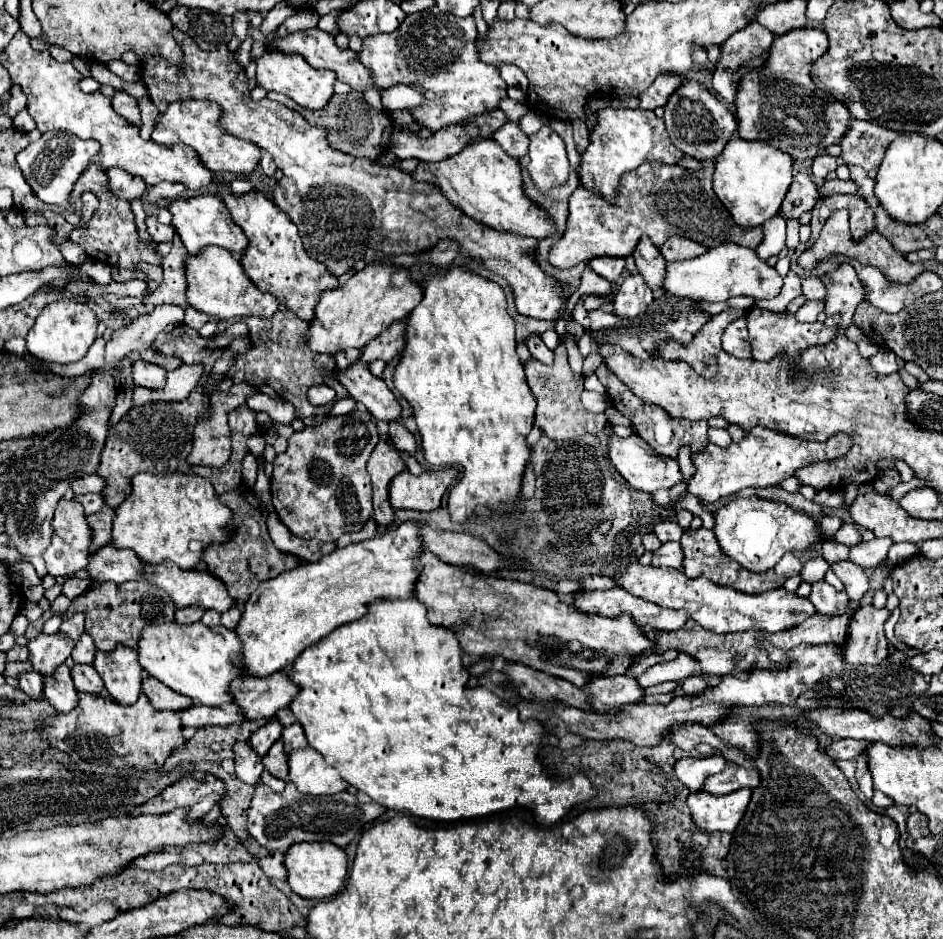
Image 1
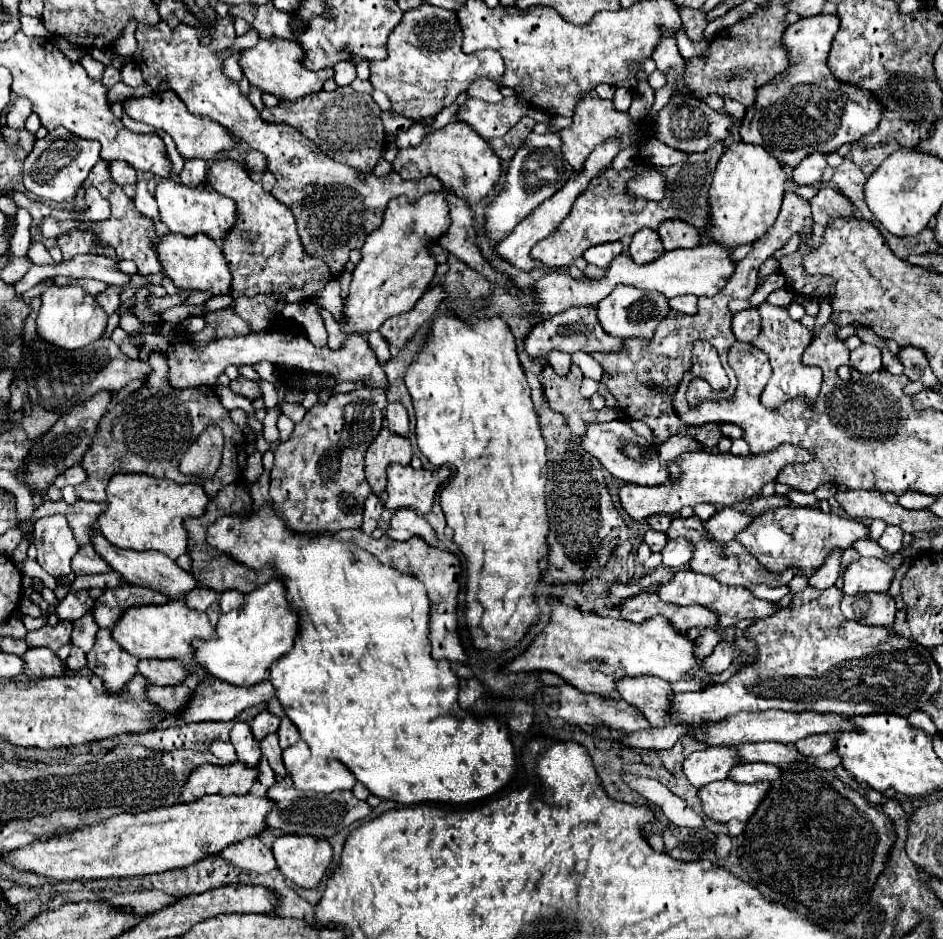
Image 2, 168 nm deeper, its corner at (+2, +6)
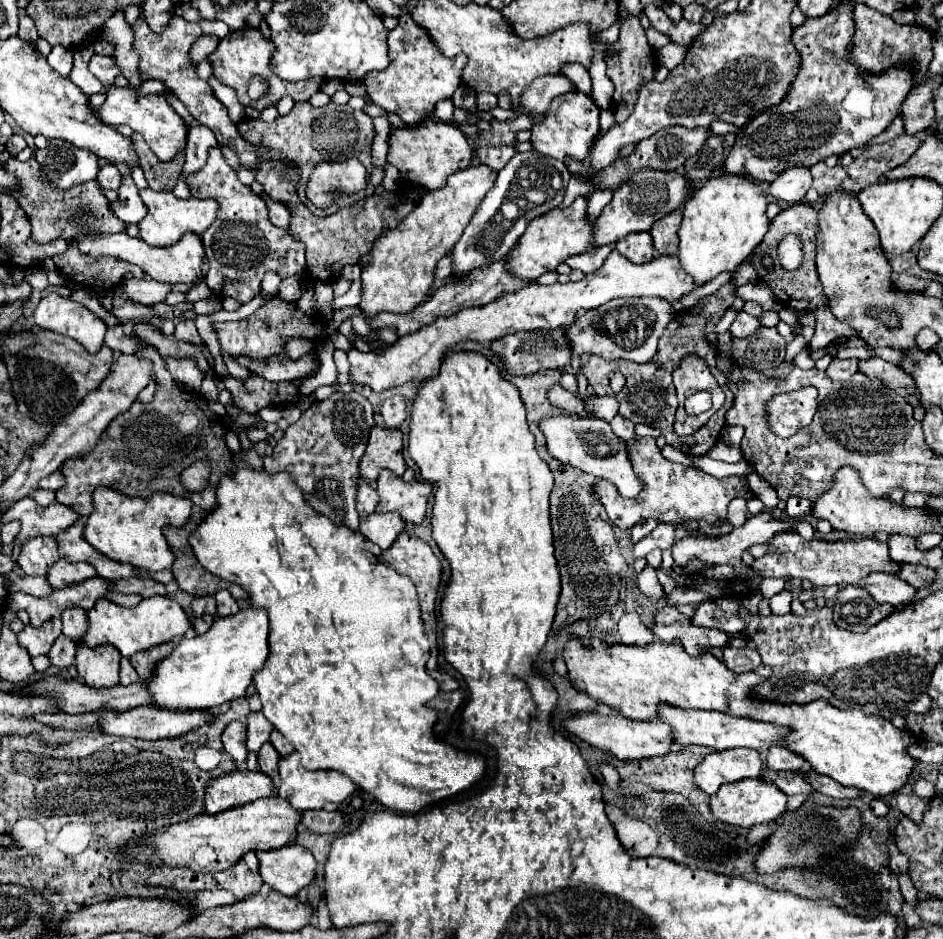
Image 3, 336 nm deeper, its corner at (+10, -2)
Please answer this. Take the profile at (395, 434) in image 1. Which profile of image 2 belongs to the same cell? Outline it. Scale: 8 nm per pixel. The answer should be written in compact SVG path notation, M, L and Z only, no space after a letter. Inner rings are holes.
M394 402L386 408L386 428L398 436L408 436L408 412L402 404Z

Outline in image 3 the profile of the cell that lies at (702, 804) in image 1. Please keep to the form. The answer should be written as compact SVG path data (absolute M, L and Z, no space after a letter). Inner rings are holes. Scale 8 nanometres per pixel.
M762 778L738 780L736 784L724 784L710 798L710 808L712 808L712 814L722 822L728 822L728 824L740 826L740 828L752 828L756 824L776 820L780 814L784 814L786 812L786 794L780 788L776 788L774 784L764 782Z

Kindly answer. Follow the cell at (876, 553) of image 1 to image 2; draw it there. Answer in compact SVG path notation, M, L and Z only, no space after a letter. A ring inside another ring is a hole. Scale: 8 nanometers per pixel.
M886 526L886 530L884 530L884 534L880 536L878 544L880 544L888 554L894 554L894 552L898 552L900 546L902 546L902 536L904 536L904 532L900 532L898 526Z

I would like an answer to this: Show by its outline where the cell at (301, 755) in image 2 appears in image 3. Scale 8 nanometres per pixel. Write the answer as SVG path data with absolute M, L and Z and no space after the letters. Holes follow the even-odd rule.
M298 752L284 756L280 760L280 788L278 788L278 796L288 800L294 808L300 810L320 810L326 804L344 804L356 790L356 786L352 784L352 780L348 776L344 776L342 772L336 770L318 770L318 772L310 772L300 764L300 756Z

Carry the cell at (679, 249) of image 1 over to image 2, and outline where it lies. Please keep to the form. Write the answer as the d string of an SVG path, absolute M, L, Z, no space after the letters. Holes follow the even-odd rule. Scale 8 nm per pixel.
M682 220L662 222L660 228L658 228L658 234L660 234L660 240L662 240L662 244L664 244L666 250L696 248L702 242L700 232L694 226L682 222Z

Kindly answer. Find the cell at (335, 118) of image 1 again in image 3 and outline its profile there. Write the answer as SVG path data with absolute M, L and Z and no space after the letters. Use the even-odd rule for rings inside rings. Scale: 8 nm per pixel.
M298 102L290 114L278 116L274 122L264 120L242 120L238 124L240 136L250 144L262 144L266 148L264 160L284 160L292 168L306 174L306 164L330 162L330 160L348 160L358 158L368 172L372 172L370 162L370 144L374 138L372 118L362 110L352 110L348 104L326 104L324 108L314 108L310 102Z

